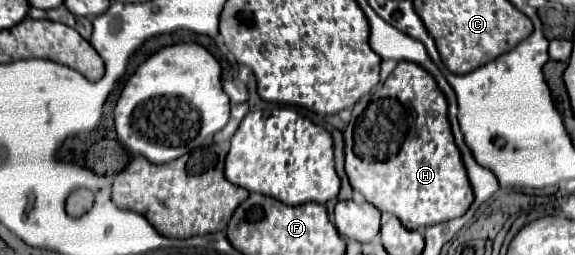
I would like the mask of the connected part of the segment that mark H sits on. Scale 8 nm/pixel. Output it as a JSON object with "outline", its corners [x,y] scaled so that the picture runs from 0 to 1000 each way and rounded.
{"outline":[[[694,239],[687,278],[663,333],[663,373],[683,373],[683,388],[697,388],[704,420],[718,420],[718,498],[711,498],[697,592],[690,592],[683,624],[670,624],[670,639],[621,639],[614,569],[603,561],[600,671],[610,733],[656,820],[687,843],[715,906],[809,843],[823,796],[823,741],[788,553],[777,467],[777,388],[757,310],[725,247]]]}

